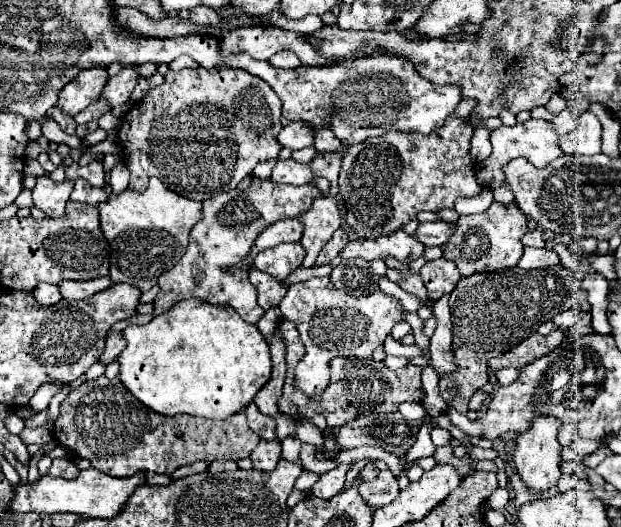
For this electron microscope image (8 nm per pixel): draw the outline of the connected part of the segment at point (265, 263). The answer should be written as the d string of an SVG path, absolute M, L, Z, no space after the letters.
M287 243L287 245L277 245L261 251L255 257L253 267L273 275L277 281L283 281L289 273L301 267L303 257L305 257L305 251L299 243Z

